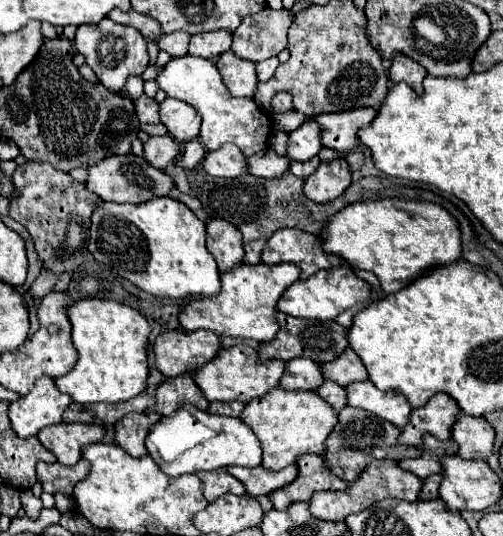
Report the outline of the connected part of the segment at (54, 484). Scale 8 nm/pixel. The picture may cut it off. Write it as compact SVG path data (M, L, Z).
M80 459L74 467L66 467L62 463L38 463L36 473L46 493L64 493L70 497L76 483L86 479L90 473L90 463L86 459Z

